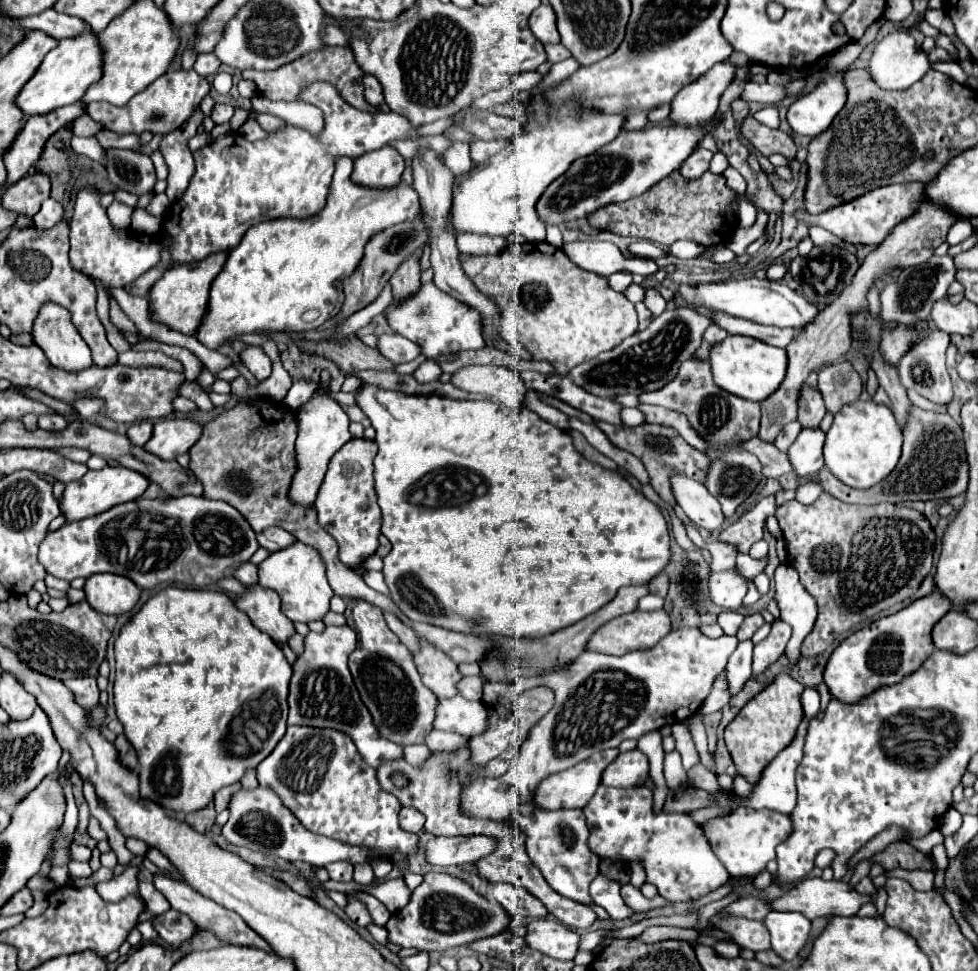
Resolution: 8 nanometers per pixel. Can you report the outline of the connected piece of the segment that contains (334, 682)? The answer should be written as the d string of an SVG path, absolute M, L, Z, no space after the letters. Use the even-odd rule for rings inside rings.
M325 627L323 633L313 633L309 631L305 635L305 641L303 641L305 649L301 655L297 655L295 663L293 663L293 677L291 677L291 683L289 683L289 719L287 719L287 725L311 725L311 727L331 727L331 729L337 729L337 731L343 731L347 733L359 753L363 755L363 759L373 765L373 767L379 767L381 763L385 761L393 761L393 759L401 759L403 757L403 749L387 739L383 739L377 731L375 731L375 725L371 723L371 715L367 711L367 707L361 703L359 699L359 693L353 685L353 677L347 669L347 657L351 655L351 651L355 649L357 645L357 633L351 629L351 627Z

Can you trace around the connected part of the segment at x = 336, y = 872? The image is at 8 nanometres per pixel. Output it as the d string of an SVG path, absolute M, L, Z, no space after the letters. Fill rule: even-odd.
M346 861L333 862L325 868L332 880L341 882L350 882L353 880L354 866Z

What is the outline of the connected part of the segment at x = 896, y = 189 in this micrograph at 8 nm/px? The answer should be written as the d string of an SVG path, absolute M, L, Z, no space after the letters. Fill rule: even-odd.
M901 183L901 185L887 185L879 187L867 195L861 195L859 199L853 199L851 203L845 203L843 207L835 207L831 211L825 211L823 215L809 215L805 211L799 211L797 217L801 221L807 221L811 225L819 225L839 239L853 243L853 245L879 245L883 239L905 219L913 217L919 205L923 203L923 183Z

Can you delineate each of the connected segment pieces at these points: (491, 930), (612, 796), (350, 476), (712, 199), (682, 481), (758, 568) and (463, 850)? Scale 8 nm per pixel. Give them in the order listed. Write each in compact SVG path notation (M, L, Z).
M429 873L425 881L413 891L407 907L393 913L393 919L387 921L385 929L389 941L401 947L415 947L419 951L443 951L447 947L491 937L507 929L509 923L511 919L507 919L507 913L503 907L499 907L499 903L479 897L467 883L451 875Z
M599 785L595 797L587 803L583 809L587 817L589 827L589 849L599 859L611 859L611 861L623 861L627 865L641 863L647 875L647 883L657 887L657 893L665 897L669 903L685 903L699 899L713 889L725 885L729 881L727 869L721 865L721 861L715 857L705 831L699 823L695 823L687 813L665 813L659 811L659 815L653 811L653 791L651 787L633 787L633 789L615 789Z
M369 439L347 441L329 461L327 475L319 487L315 509L319 513L319 525L331 533L339 543L339 561L347 567L361 565L369 555L377 551L377 537L381 535L381 509L373 487L373 459L377 455L377 443Z
M675 171L675 175L669 175L663 179L663 183L657 183L639 199L603 207L603 211L591 213L587 221L599 231L607 229L623 237L649 239L663 247L669 247L679 239L695 241L703 247L713 247L731 239L733 231L737 229L737 219L731 211L731 189L727 187L723 175L713 175L711 171L691 181L683 177L679 179L679 171Z
M681 473L669 477L671 491L675 495L677 505L681 505L683 513L701 529L717 531L723 527L723 513L719 511L719 501L711 499L711 493L703 487L703 483L689 479Z
M738 553L736 557L736 566L740 572L749 580L753 580L757 575L762 573L768 563L768 557L756 560L749 554Z
M435 837L423 847L425 861L439 867L475 863L481 857L489 855L495 847L495 839L487 837Z

